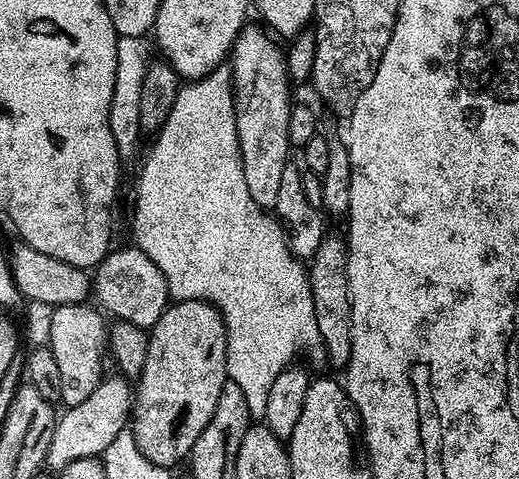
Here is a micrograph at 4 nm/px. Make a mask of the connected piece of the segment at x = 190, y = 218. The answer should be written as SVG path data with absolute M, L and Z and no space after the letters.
M226 67L213 69L207 77L200 77L183 84L178 91L178 98L168 115L168 119L157 130L158 142L153 142L154 161L174 161L178 165L178 157L182 157L182 185L186 185L186 193L182 193L182 225L170 225L170 257L153 257L150 261L160 267L160 275L164 275L166 286L174 301L207 301L209 305L215 305L222 317L226 328L226 375L229 380L244 391L244 400L248 403L248 411L251 418L262 419L266 415L266 404L268 403L268 391L272 391L272 383L276 383L276 375L284 371L291 364L290 361L297 353L305 349L322 349L320 331L317 330L316 316L313 311L313 295L307 277L307 266L296 263L296 258L286 245L286 235L281 228L270 229L270 221L263 210L252 203L252 195L248 195L248 186L244 183L244 167L240 155L240 143L236 135L236 115L234 114L234 78L230 76L230 70Z

